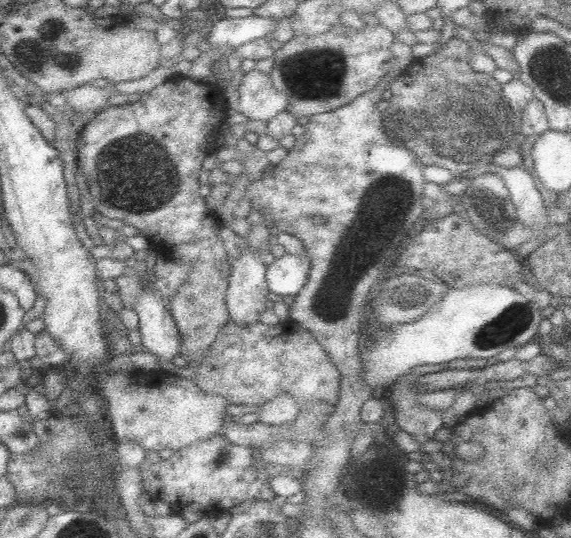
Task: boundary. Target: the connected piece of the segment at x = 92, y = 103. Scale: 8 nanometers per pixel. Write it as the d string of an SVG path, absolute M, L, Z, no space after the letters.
M91 83L77 86L65 91L67 104L77 112L94 114L98 109L104 109L105 103L114 94L117 94L115 84Z

